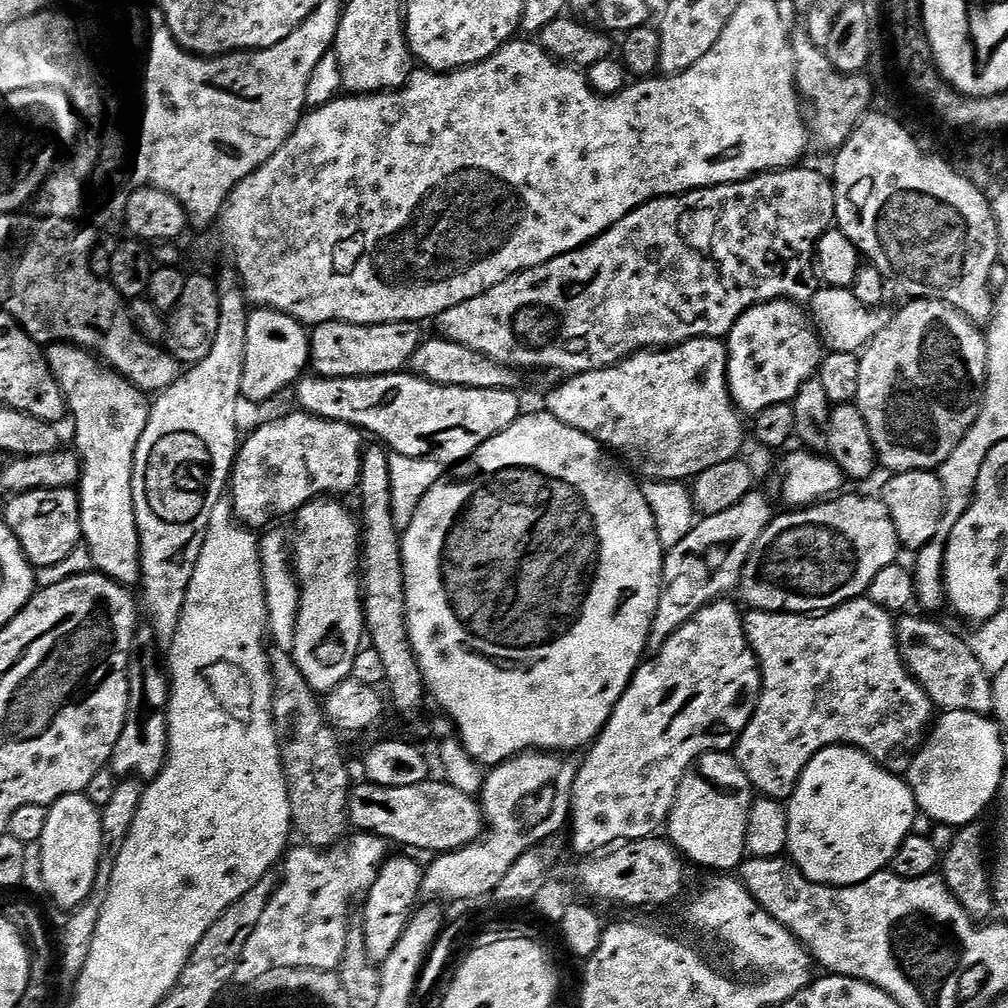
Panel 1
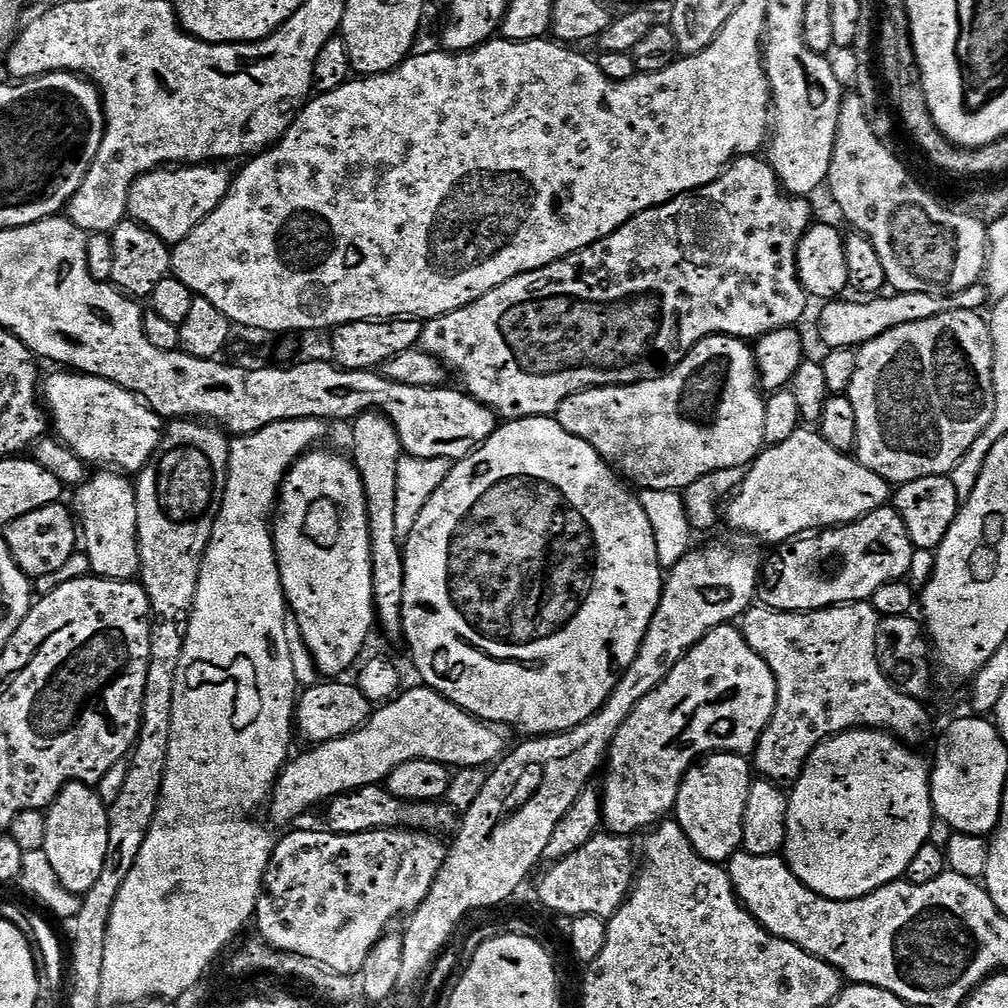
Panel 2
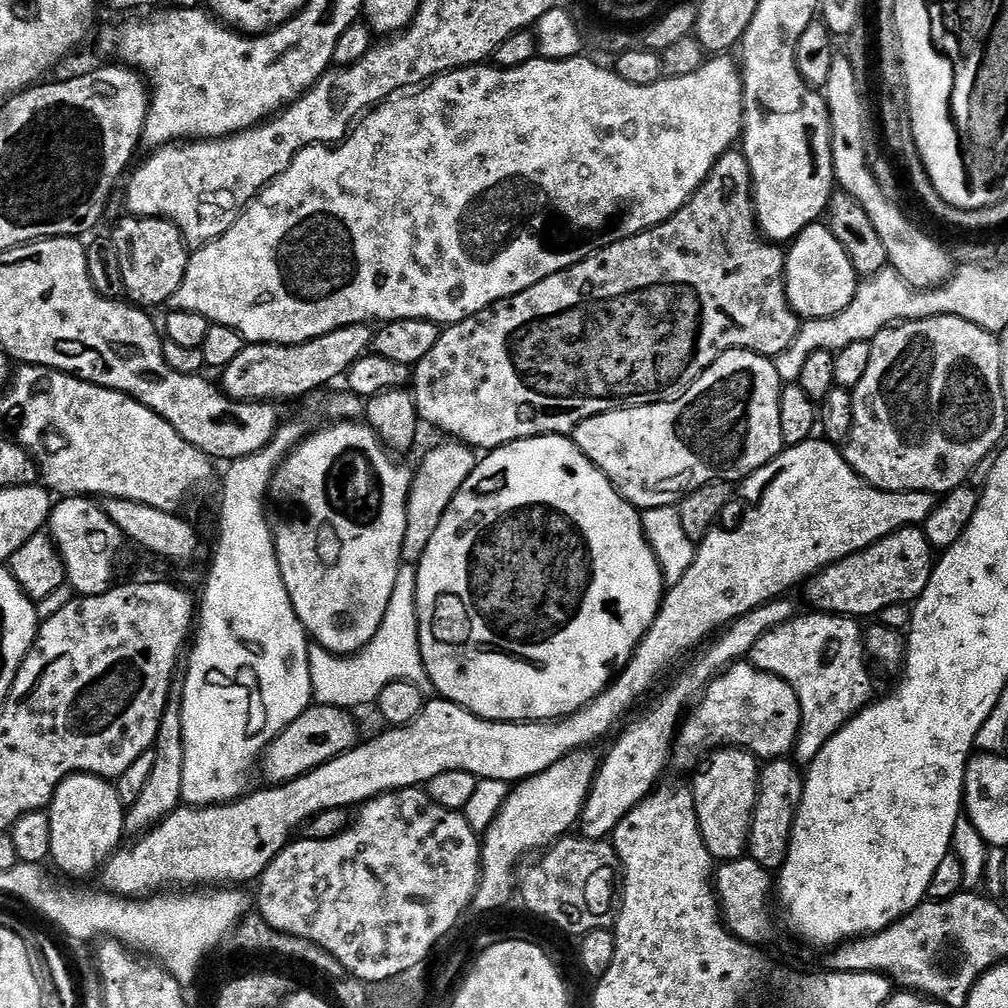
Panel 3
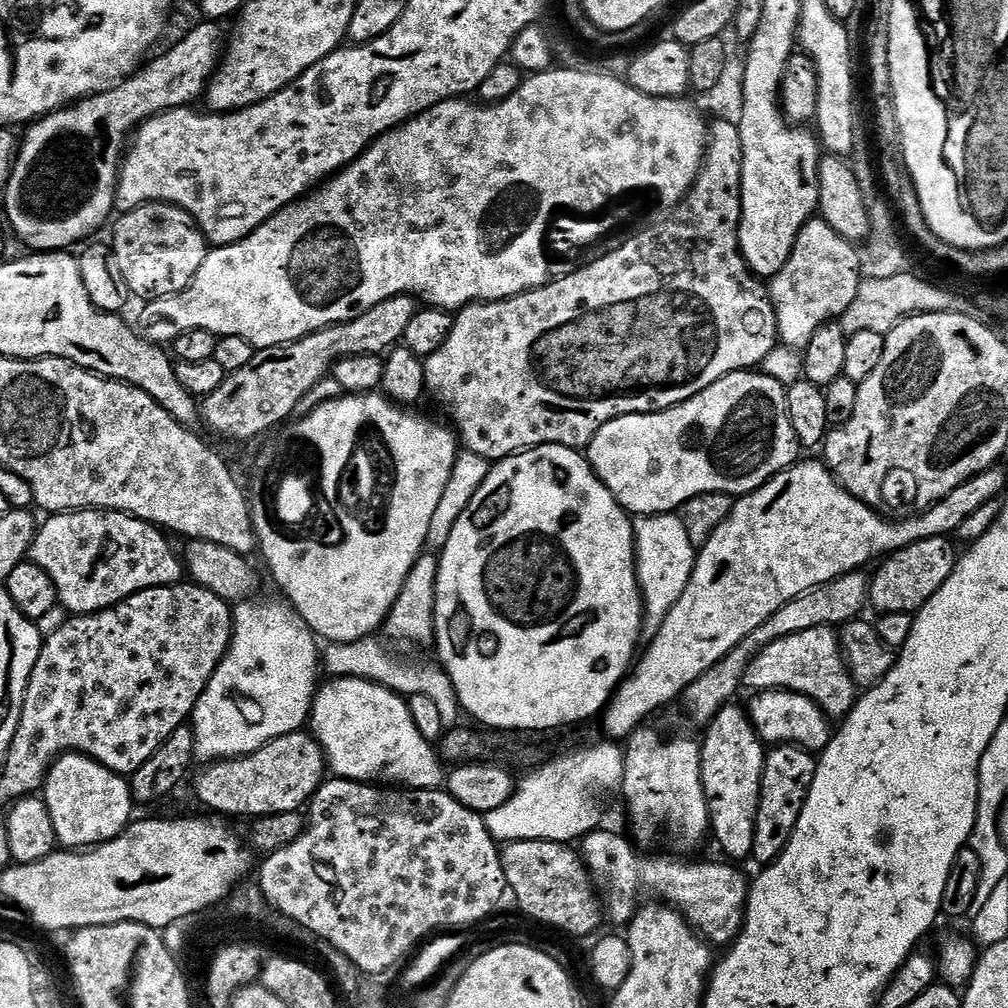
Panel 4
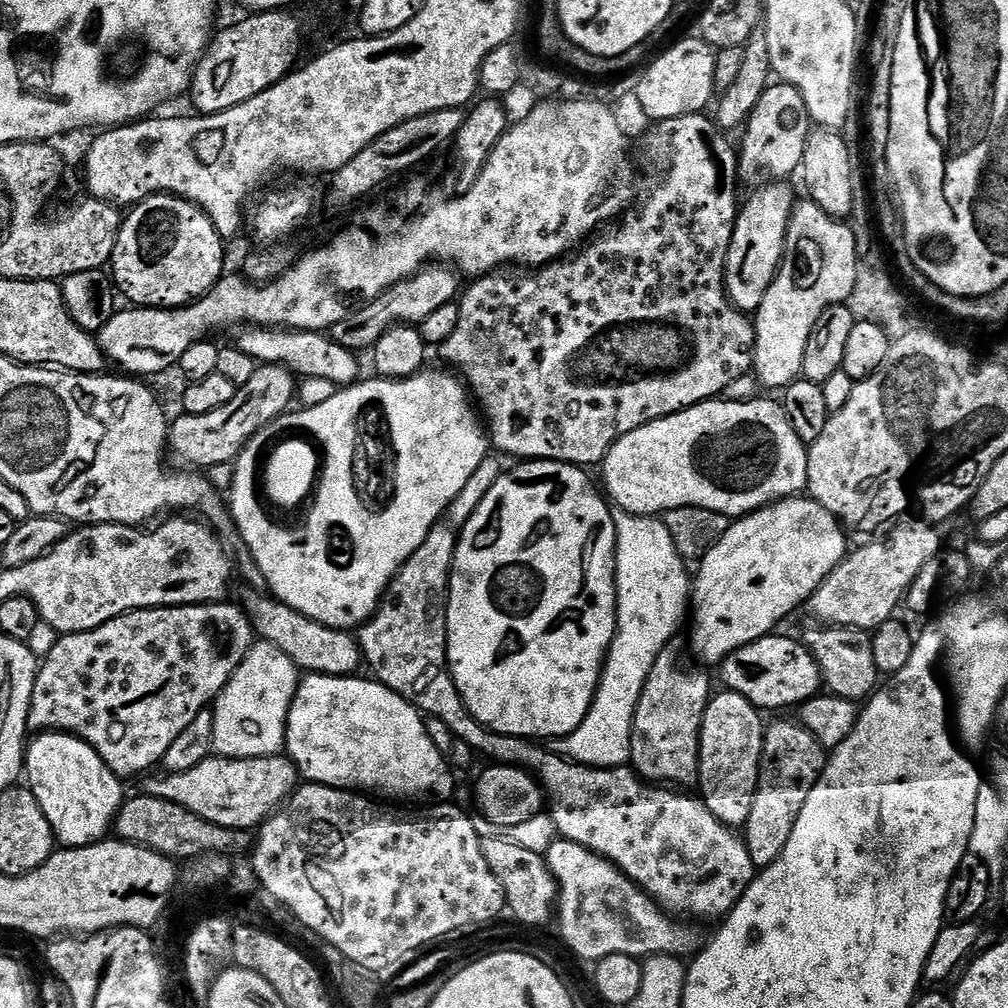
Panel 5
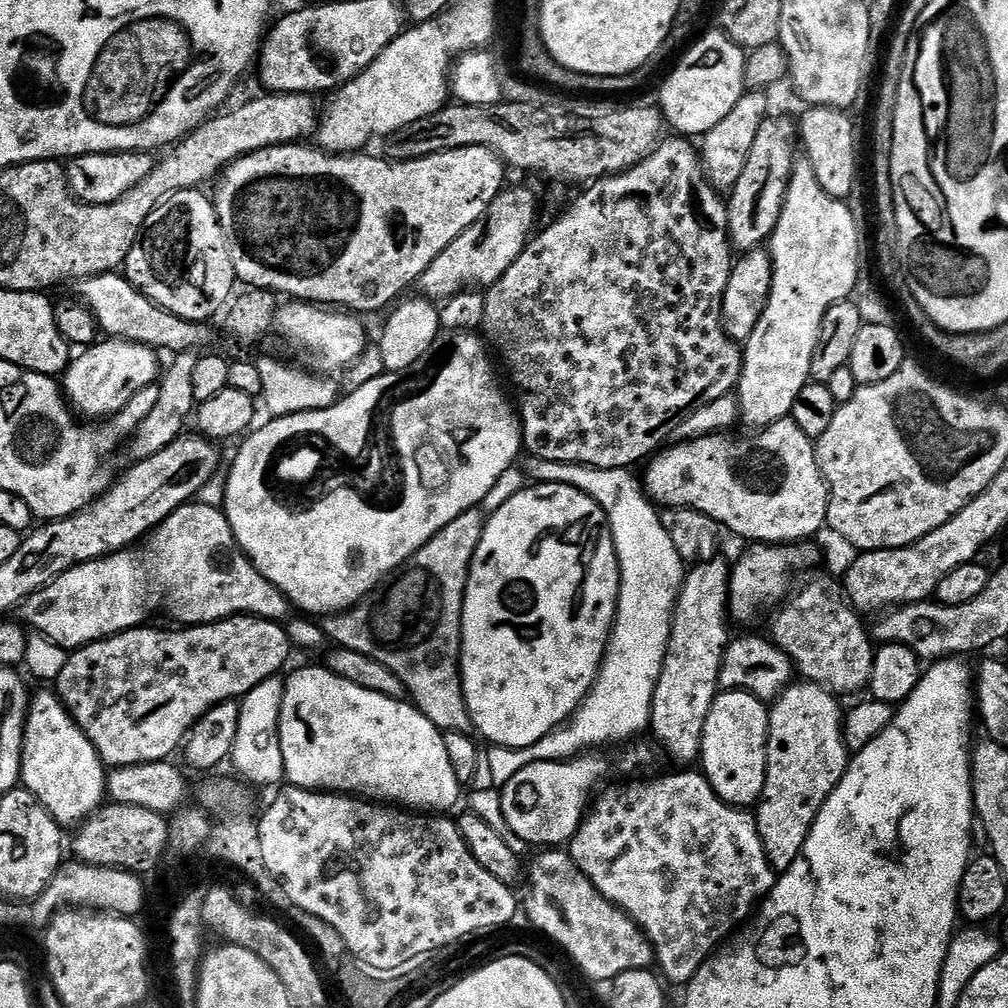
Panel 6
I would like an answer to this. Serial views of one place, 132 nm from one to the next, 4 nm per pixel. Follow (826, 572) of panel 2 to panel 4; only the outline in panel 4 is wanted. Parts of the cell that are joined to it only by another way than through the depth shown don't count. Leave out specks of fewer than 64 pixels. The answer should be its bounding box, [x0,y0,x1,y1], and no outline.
[868,536,958,614]

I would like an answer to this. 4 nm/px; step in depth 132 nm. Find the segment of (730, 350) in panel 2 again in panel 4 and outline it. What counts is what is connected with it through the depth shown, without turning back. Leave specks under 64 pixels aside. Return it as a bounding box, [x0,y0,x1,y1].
[588,370,790,517]

